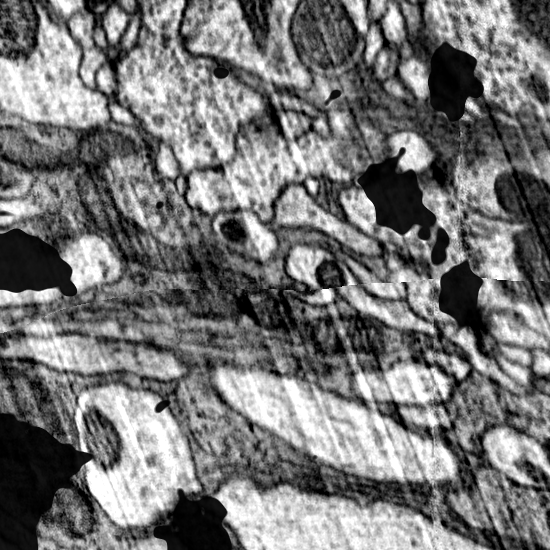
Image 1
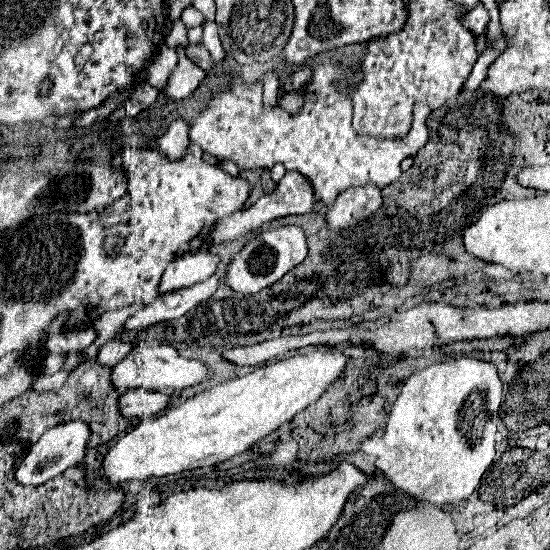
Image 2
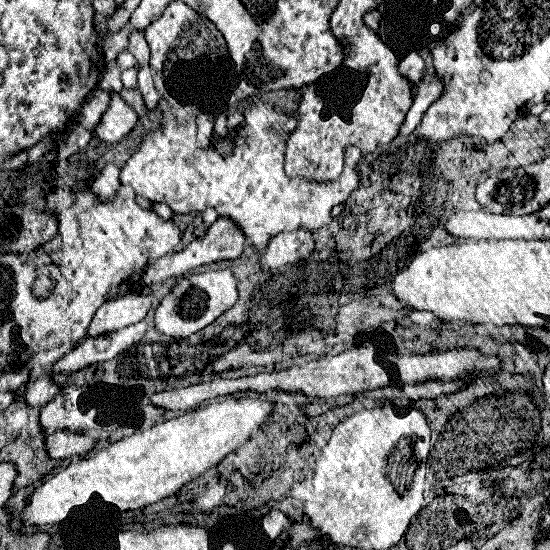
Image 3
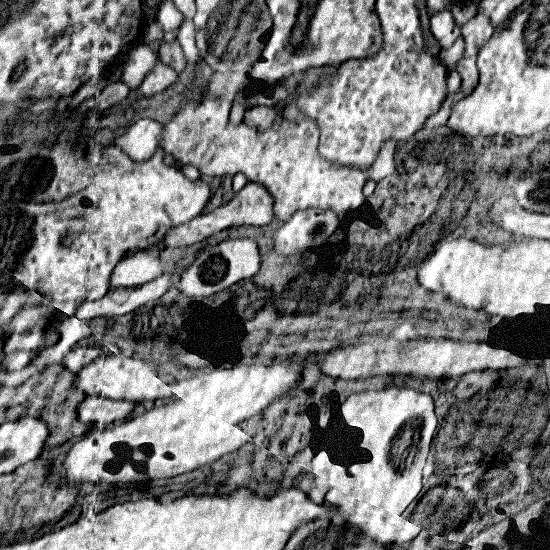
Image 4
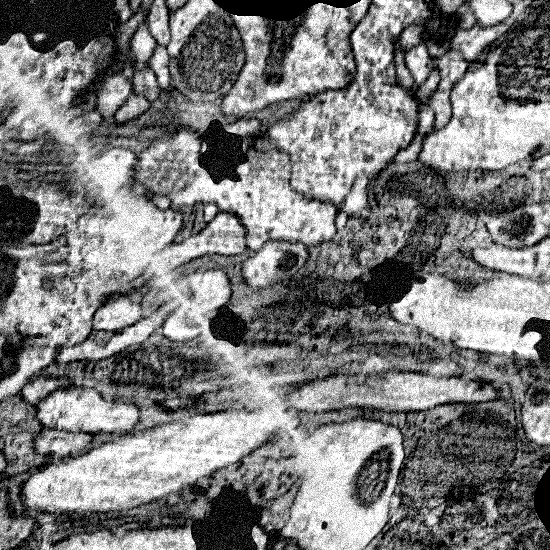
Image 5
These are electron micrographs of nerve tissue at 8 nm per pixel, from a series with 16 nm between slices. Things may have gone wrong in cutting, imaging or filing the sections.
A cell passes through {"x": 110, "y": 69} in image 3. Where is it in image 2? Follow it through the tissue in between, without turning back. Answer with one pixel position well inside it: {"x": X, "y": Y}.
{"x": 177, "y": 37}

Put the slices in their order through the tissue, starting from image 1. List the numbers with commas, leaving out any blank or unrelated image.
1, 5, 4, 2, 3

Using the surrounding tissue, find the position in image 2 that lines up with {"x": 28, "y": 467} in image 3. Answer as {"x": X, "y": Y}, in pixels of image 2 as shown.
{"x": 99, "y": 426}

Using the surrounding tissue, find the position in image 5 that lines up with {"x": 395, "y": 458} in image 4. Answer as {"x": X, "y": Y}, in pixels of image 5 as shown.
{"x": 361, "y": 492}

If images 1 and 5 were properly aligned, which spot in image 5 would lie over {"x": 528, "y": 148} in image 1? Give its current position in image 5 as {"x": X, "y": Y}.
{"x": 9, "y": 172}

